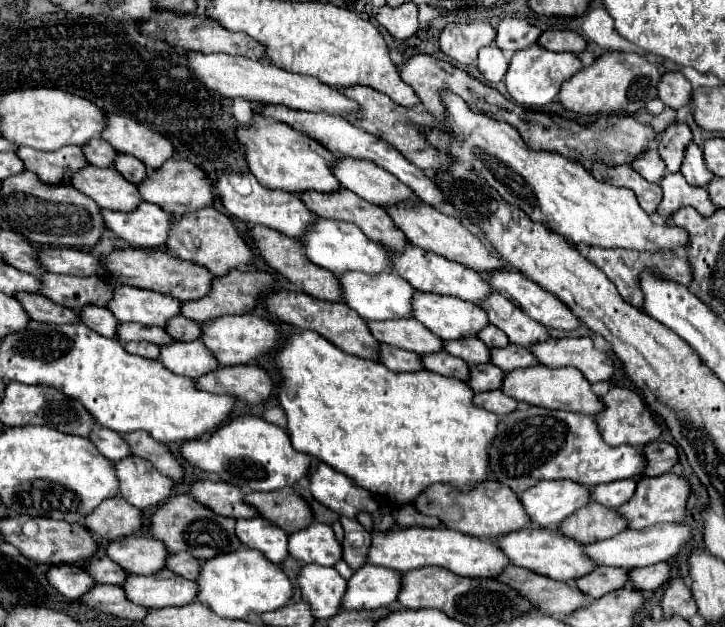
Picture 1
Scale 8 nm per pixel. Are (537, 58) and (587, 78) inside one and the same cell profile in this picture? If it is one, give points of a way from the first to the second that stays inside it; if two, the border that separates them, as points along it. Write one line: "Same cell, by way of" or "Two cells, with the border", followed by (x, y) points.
Two cells, with the border (556, 101), (557, 96), (561, 91), (561, 86), (568, 79), (570, 79), (570, 77), (573, 77), (578, 71), (581, 71), (583, 68)

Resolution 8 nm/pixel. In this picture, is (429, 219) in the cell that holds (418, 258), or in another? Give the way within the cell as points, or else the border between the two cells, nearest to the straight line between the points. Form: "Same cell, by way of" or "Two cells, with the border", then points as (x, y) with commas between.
Two cells, with the border (409, 242), (412, 245), (446, 257), (450, 261), (457, 261), (470, 269), (475, 269), (478, 273), (486, 275)

